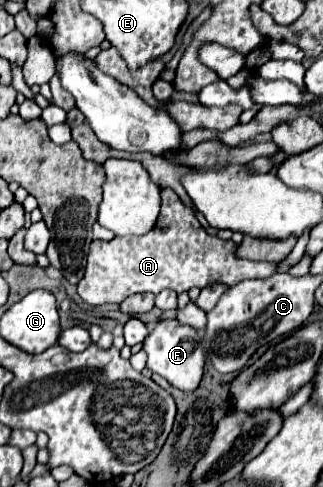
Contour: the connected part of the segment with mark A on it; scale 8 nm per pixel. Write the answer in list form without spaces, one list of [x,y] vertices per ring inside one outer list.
[[[161,191],[161,213],[159,221],[155,225],[155,231],[149,231],[143,237],[116,236],[113,241],[93,241],[89,255],[87,255],[87,269],[85,277],[77,285],[79,297],[89,305],[103,305],[103,303],[121,303],[129,295],[135,293],[161,293],[163,289],[171,289],[175,293],[189,291],[191,287],[207,287],[213,283],[223,283],[227,287],[245,281],[245,279],[263,279],[275,273],[277,265],[271,263],[247,263],[243,259],[235,259],[235,243],[233,241],[221,241],[217,237],[209,237],[205,229],[197,223],[197,217],[193,209],[185,207],[181,199],[171,191]]]

